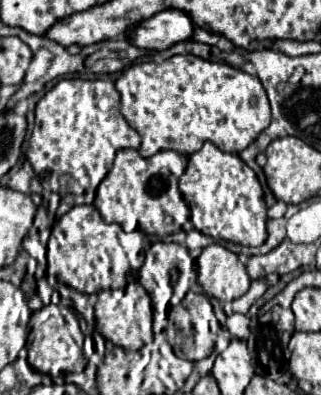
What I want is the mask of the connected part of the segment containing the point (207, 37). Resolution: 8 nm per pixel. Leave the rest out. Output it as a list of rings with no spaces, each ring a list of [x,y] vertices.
[[[197,29],[195,35],[193,35],[195,41],[201,41],[201,43],[207,43],[207,45],[217,45],[217,41],[221,39],[221,35],[215,35],[211,31],[205,31],[205,29]]]

